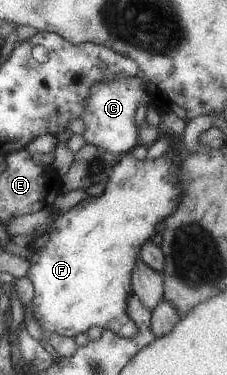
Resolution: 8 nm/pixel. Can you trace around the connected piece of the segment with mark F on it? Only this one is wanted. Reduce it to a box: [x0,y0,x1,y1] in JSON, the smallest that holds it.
[27,147,185,338]

